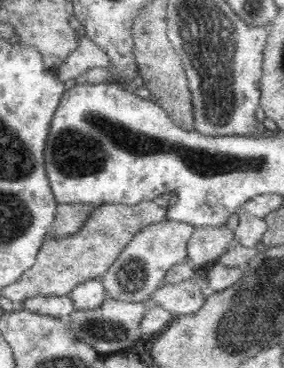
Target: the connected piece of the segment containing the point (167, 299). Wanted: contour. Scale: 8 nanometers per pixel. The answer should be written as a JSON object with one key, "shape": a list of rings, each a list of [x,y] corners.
{"shape":[[[189,279],[183,280],[181,284],[165,284],[157,288],[149,301],[155,302],[175,316],[183,316],[195,314],[203,306],[205,298],[201,286]]]}

